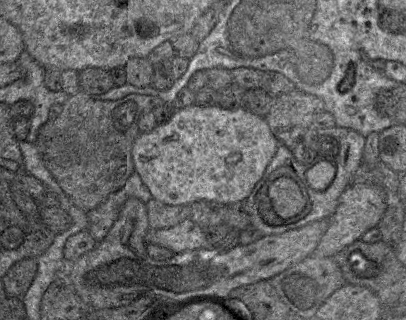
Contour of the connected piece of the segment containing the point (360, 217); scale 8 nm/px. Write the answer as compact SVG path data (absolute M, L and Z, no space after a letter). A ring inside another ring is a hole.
M351 184L342 194L334 213L327 219L328 228L313 252L316 257L333 257L370 228L377 227L386 210L385 192L376 186Z

